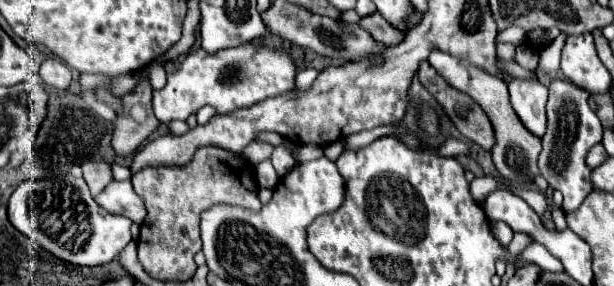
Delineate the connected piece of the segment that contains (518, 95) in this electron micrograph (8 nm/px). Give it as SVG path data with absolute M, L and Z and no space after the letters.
M510 78L506 80L510 104L522 124L534 134L544 136L546 134L546 96L548 88L538 80L526 80L526 78Z

